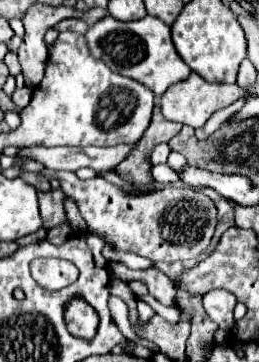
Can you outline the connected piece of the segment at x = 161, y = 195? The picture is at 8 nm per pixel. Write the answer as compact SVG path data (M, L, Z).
M43 169L41 173L49 175L53 179L55 177L59 179L63 193L73 197L75 203L79 205L79 211L81 211L83 219L87 221L87 229L105 237L107 243L111 243L119 251L131 251L131 253L137 253L137 255L153 259L153 261L173 263L173 261L181 261L181 259L199 257L209 247L209 243L213 239L213 233L215 233L215 227L217 227L217 221L219 221L215 203L205 193L201 193L197 189L191 189L191 187L165 187L165 189L157 189L157 191L131 195L123 187L107 183L103 177L93 177L93 179L81 181L71 171Z

